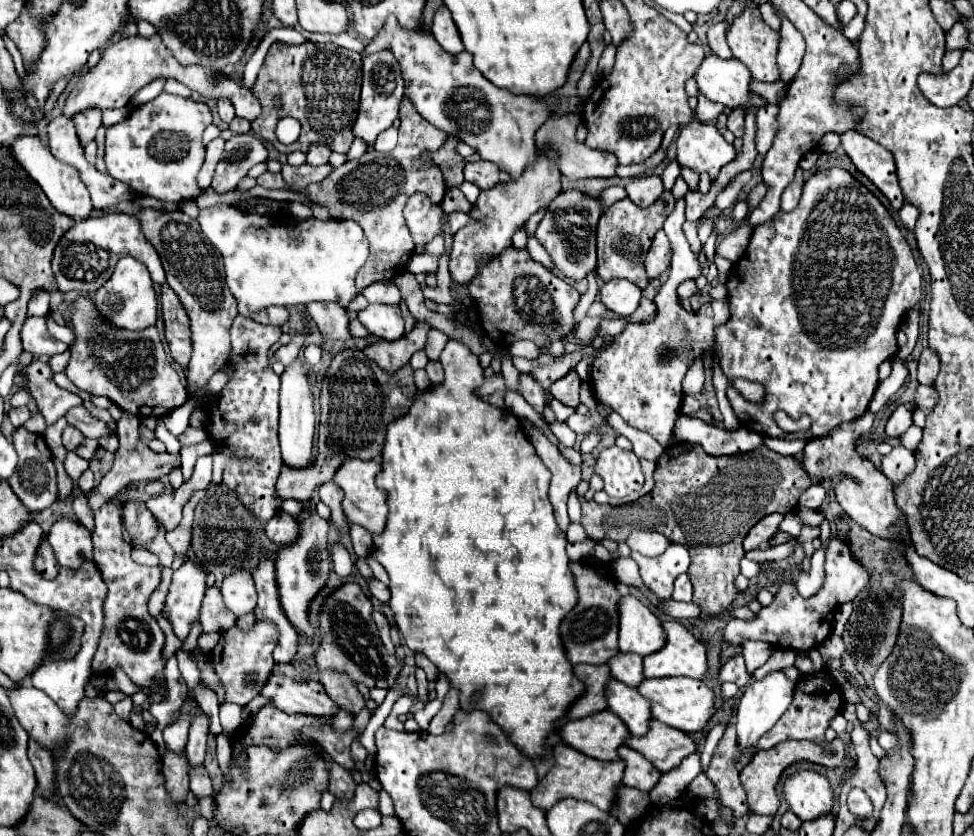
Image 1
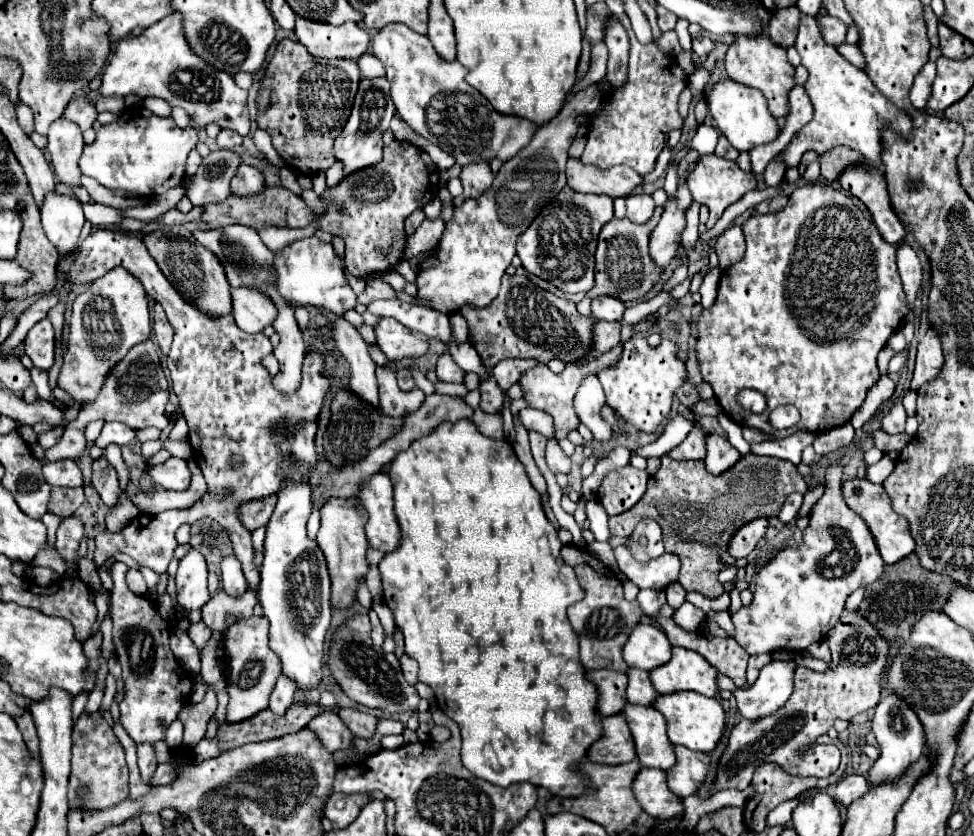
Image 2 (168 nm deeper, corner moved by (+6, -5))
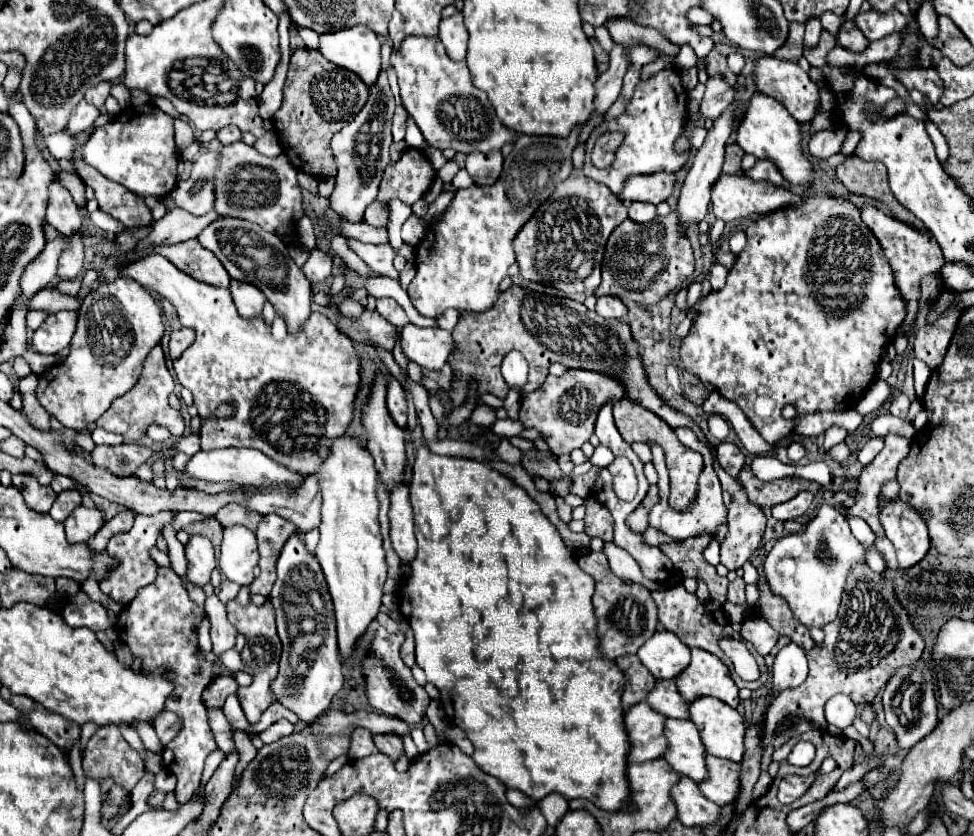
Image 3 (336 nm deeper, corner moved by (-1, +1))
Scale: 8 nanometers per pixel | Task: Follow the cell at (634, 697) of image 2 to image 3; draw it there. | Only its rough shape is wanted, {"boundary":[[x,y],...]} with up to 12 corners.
{"boundary":[[657,680],[645,702],[667,718],[689,718],[673,680]]}

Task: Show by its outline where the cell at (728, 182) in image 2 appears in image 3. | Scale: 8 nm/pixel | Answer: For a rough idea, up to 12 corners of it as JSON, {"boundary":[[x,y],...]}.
{"boundary":[[745,172],[711,186],[725,222],[801,204],[803,198]]}

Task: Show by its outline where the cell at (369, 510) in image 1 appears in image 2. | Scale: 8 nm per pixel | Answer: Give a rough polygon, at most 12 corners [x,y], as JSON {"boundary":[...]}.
{"boundary":[[380,472],[360,488],[366,536],[388,554],[400,544],[392,480]]}

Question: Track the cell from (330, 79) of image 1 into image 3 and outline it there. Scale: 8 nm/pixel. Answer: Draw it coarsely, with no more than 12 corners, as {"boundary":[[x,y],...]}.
{"boundary":[[297,48],[273,126],[291,164],[335,176],[359,114],[357,74]]}

